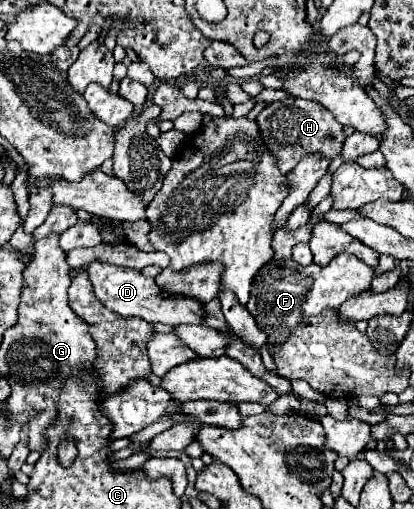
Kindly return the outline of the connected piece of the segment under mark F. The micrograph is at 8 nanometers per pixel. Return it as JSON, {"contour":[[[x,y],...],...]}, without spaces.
{"contour":[[[351,253],[335,255],[325,267],[319,267],[315,263],[303,267],[293,259],[273,257],[257,271],[251,285],[247,309],[255,317],[257,325],[269,335],[269,339],[285,339],[291,333],[291,327],[295,327],[301,317],[319,315],[325,307],[337,309],[349,297],[359,295],[363,289],[371,287],[373,273],[373,267],[367,267]]]}

